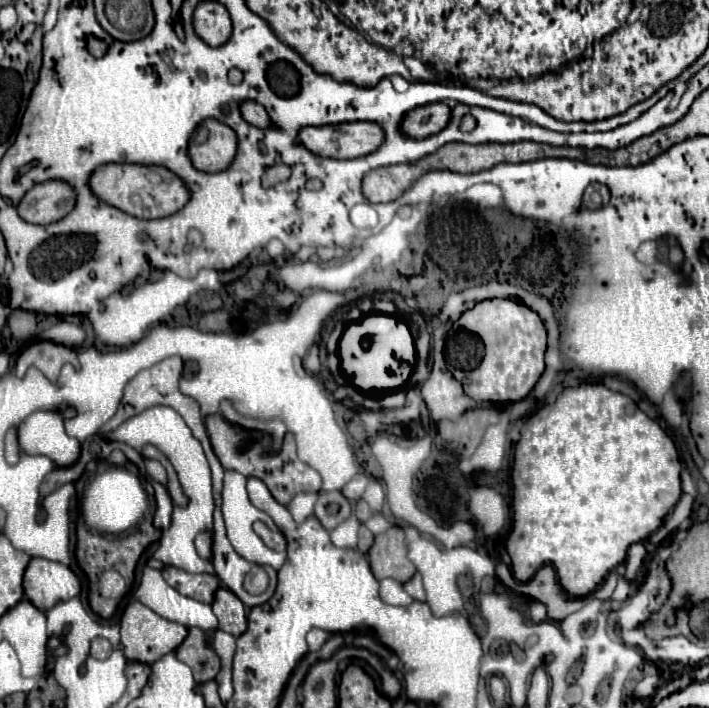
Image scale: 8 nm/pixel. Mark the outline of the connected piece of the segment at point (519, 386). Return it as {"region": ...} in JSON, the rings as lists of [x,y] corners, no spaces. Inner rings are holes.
{"region":[[[509,298],[483,300],[483,302],[477,302],[471,310],[467,310],[457,320],[455,330],[457,328],[465,328],[465,330],[481,336],[481,340],[485,344],[485,356],[475,370],[465,372],[465,370],[459,370],[459,368],[451,368],[453,376],[457,380],[461,380],[465,392],[473,400],[477,400],[477,402],[517,402],[517,400],[523,400],[531,394],[533,386],[537,384],[537,380],[545,372],[545,352],[547,352],[547,328],[545,328],[543,320],[539,318],[539,314],[535,310],[531,310],[523,302],[515,302],[515,300],[509,300]]]}

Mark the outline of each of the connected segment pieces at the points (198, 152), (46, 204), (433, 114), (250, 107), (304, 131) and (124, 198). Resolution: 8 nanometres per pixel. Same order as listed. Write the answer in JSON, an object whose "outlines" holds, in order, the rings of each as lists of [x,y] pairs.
{"outlines":[[[[205,120],[203,126],[207,128],[209,136],[201,144],[189,142],[189,158],[201,172],[221,172],[235,158],[237,136],[219,120]]],[[[53,180],[35,184],[19,202],[17,214],[31,224],[51,224],[69,214],[75,202],[75,192],[69,184]]],[[[435,102],[411,110],[401,122],[401,132],[409,138],[423,140],[443,130],[445,122],[449,122],[449,106],[443,102]]],[[[245,100],[245,102],[241,102],[241,116],[249,122],[249,124],[253,124],[253,126],[257,126],[257,128],[267,128],[271,122],[269,122],[269,116],[267,116],[267,112],[265,112],[265,108],[261,106],[261,104],[257,104],[257,102],[253,102],[253,100]]],[[[375,122],[305,126],[297,134],[297,142],[321,158],[359,158],[379,148],[383,130]]],[[[103,164],[93,170],[89,178],[91,192],[109,206],[119,208],[141,220],[157,220],[175,214],[189,200],[189,192],[171,170],[163,166],[139,166],[139,164]]]]}

